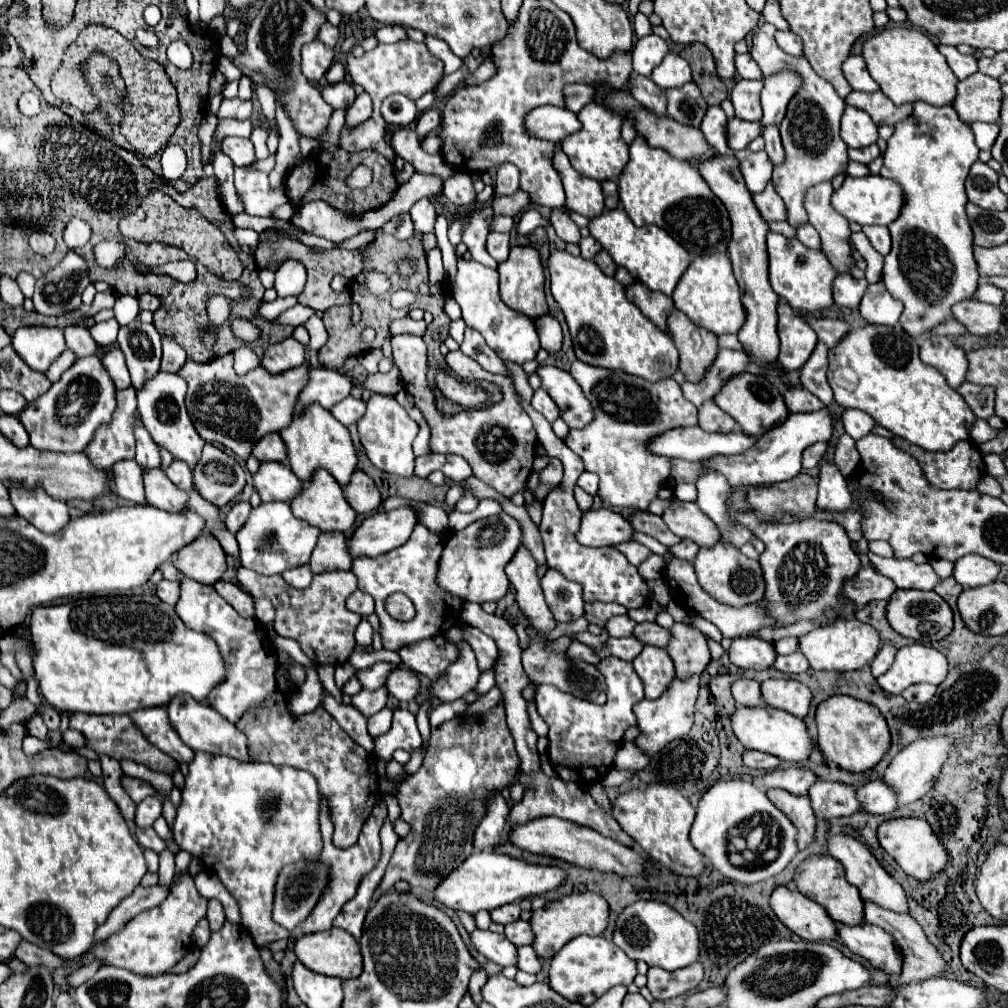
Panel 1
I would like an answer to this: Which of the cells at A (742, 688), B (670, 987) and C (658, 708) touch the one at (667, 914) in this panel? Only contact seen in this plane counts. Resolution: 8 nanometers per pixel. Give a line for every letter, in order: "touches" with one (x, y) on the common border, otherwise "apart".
A: apart
B: touches (674, 969)
C: apart

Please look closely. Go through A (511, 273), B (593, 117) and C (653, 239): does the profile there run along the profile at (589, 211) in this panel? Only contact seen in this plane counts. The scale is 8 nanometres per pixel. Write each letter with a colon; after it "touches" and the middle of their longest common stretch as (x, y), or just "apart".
A: apart
B: touches (575, 169)
C: touches (597, 215)

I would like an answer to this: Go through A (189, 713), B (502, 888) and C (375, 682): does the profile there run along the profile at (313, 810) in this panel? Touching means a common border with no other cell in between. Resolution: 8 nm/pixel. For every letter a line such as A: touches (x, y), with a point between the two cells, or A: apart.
A: touches (221, 754)
B: apart
C: apart

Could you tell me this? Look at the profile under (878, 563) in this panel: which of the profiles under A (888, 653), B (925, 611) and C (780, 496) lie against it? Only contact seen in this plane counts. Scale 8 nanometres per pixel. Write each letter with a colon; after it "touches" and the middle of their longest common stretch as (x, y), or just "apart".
A: apart
B: touches (915, 589)
C: apart

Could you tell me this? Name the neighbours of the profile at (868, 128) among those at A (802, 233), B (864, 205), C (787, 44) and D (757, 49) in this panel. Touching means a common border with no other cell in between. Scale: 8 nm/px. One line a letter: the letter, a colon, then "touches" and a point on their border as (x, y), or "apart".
A: apart
B: apart
C: apart
D: touches (840, 127)

